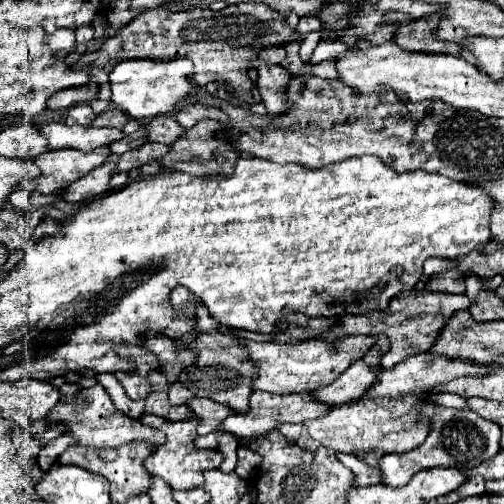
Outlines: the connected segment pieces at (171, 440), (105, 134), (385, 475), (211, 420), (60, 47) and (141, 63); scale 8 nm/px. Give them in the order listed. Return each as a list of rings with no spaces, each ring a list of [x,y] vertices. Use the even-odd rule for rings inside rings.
[[[189,417],[185,421],[169,421],[167,441],[163,445],[155,445],[155,451],[145,459],[145,469],[151,475],[161,477],[171,489],[195,489],[203,481],[205,469],[217,469],[221,465],[221,453],[217,451],[203,451],[193,447],[193,437],[197,427],[197,417]]]
[[[47,123],[39,129],[39,133],[49,141],[51,149],[73,147],[81,151],[93,151],[101,145],[109,145],[125,135],[117,129],[95,129],[95,127],[81,127],[81,125],[65,125],[65,123]]]
[[[441,409],[441,415],[433,415],[433,429],[429,429],[427,439],[401,455],[383,455],[379,459],[381,483],[389,487],[405,485],[417,471],[431,467],[461,467],[473,469],[481,465],[485,459],[499,453],[501,429],[497,423],[483,419],[475,411],[469,409]]]
[[[189,399],[189,409],[199,417],[199,433],[205,435],[205,433],[211,433],[219,427],[221,419],[227,417],[231,413],[229,407],[221,405],[221,403],[215,403],[211,399]]]
[[[57,28],[53,34],[46,34],[45,45],[55,53],[69,53],[75,47],[75,31],[73,29]]]
[[[129,59],[121,61],[111,73],[111,107],[121,109],[133,119],[149,119],[157,115],[169,115],[177,109],[181,99],[193,89],[189,81],[189,73],[193,73],[193,63],[189,59],[173,59],[173,61],[145,61],[145,59]]]

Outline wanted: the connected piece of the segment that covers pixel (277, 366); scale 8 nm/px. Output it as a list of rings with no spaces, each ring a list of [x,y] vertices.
[[[353,335],[341,341],[337,349],[329,349],[319,339],[309,339],[301,343],[273,343],[273,341],[249,341],[245,339],[247,357],[257,367],[259,377],[253,379],[251,389],[257,391],[269,391],[269,393],[301,393],[309,389],[317,389],[317,385],[331,381],[335,373],[341,373],[341,369],[347,369],[349,363],[361,359],[369,347],[375,343],[373,337],[365,335]]]

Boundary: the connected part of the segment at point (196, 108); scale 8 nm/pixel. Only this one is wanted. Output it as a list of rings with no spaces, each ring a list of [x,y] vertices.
[[[187,105],[181,111],[177,111],[173,117],[183,129],[191,129],[201,119],[217,119],[221,123],[225,121],[225,113],[217,113],[215,109],[209,109],[207,105]]]

